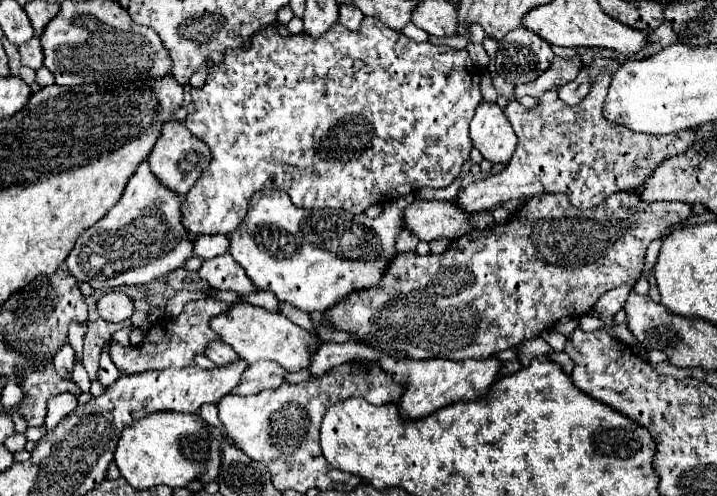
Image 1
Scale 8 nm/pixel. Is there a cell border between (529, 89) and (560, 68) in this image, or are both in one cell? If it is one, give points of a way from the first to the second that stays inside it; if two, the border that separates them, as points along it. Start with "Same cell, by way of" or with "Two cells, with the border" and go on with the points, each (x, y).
Same cell, by way of (544, 81)

